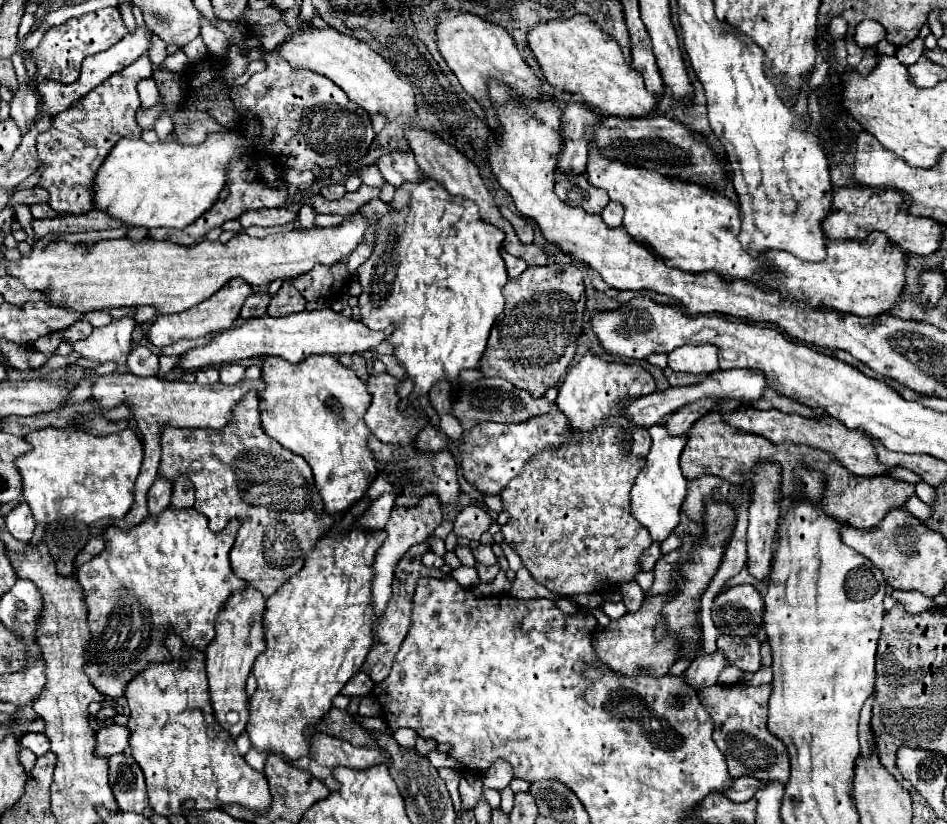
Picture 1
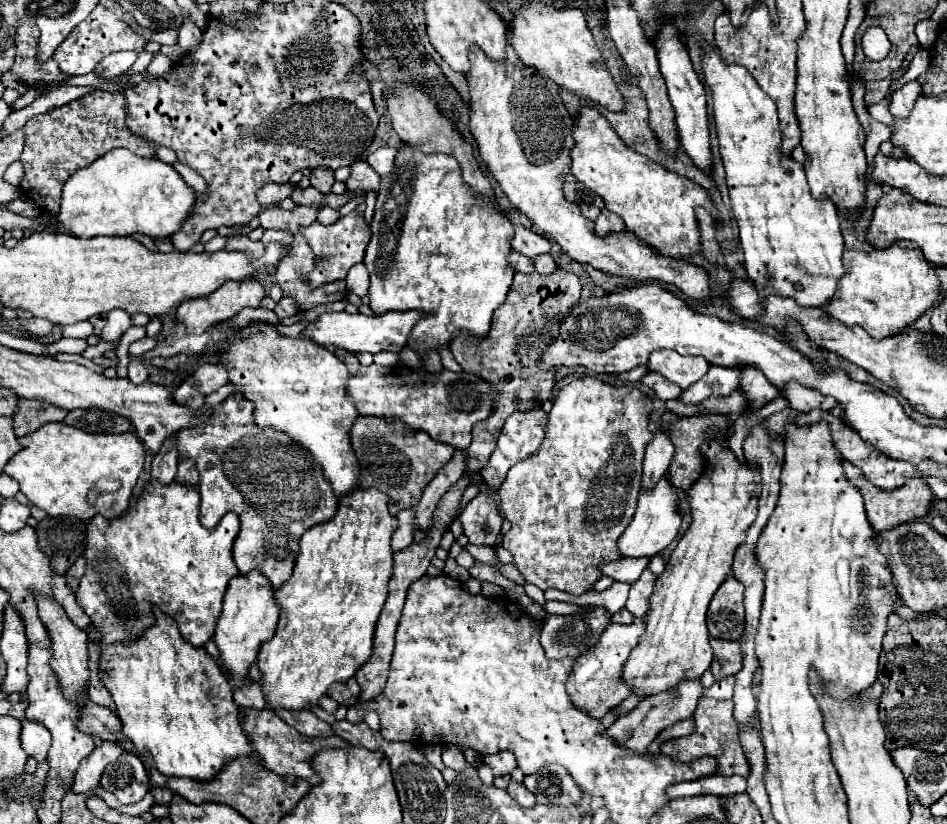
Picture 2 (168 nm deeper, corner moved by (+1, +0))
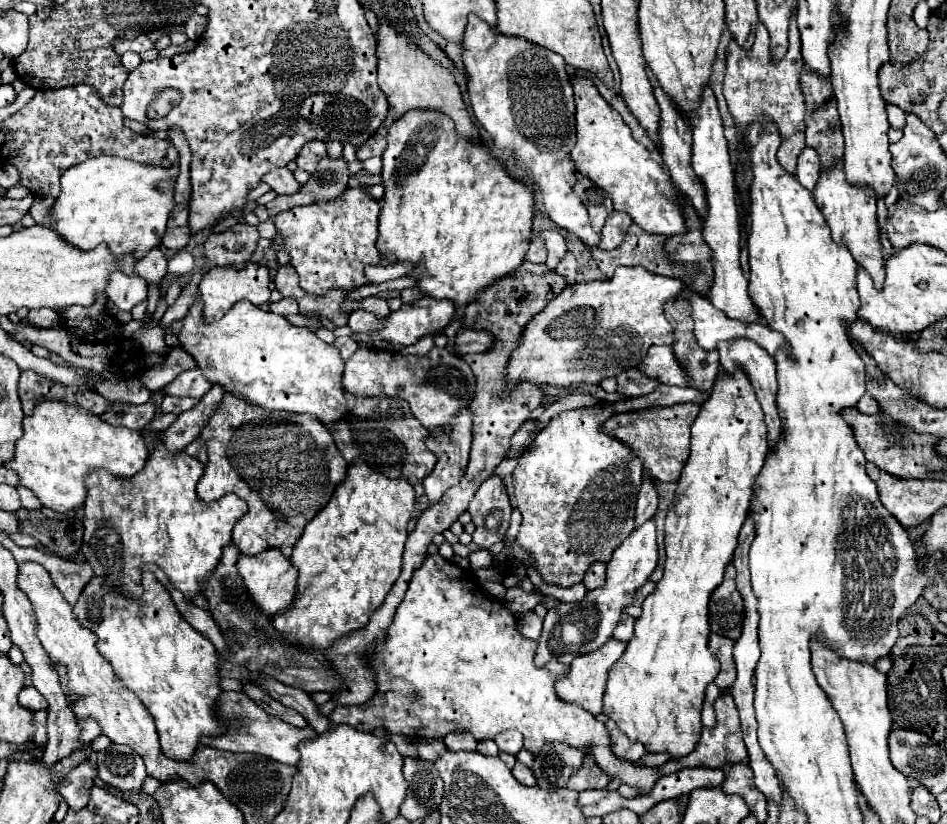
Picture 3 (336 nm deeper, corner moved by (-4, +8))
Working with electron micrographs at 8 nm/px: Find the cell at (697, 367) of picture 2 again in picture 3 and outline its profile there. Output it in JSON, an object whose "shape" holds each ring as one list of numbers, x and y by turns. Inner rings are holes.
{"shape":[[667,345,651,347,637,369,649,379,655,379,665,385,679,385,679,387,689,385,689,377,685,375,683,367,677,363,673,349]]}

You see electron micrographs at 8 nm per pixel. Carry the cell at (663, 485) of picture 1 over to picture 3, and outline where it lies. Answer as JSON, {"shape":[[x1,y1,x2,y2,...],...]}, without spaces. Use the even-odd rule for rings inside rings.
{"shape":[[649,519,637,527,619,549,615,549,613,559,607,563,605,585,589,591,579,603,561,603,555,609,547,611,543,621,543,631,537,641,535,665,543,667,549,661,559,661,569,665,575,657,599,649,613,635,615,623,627,605,633,603,635,591,647,581,651,571,657,567,657,543,655,543,655,519]]}

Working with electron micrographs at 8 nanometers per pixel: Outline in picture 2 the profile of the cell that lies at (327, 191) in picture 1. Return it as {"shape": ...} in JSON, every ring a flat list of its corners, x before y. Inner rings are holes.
{"shape":[[318,167,310,173,310,183,314,189,318,189,320,193,330,193,332,191,332,185,334,185,334,171,330,169,324,169,324,167]]}

